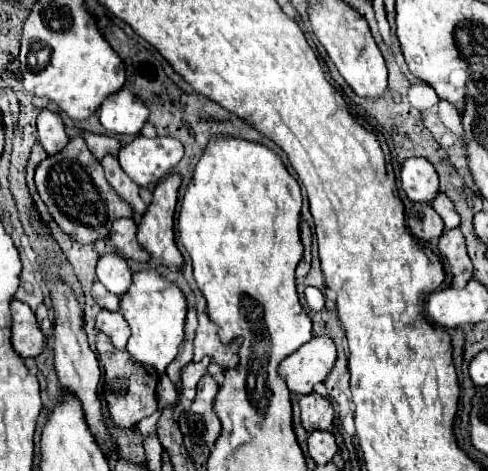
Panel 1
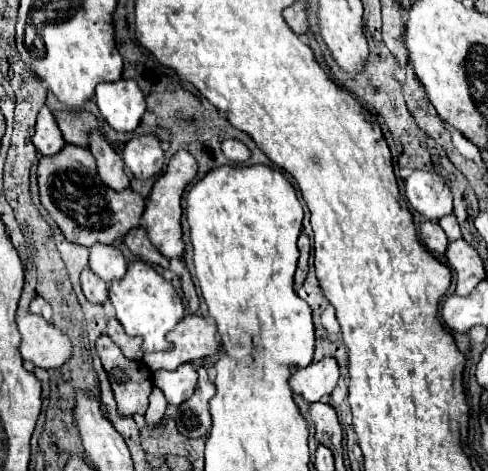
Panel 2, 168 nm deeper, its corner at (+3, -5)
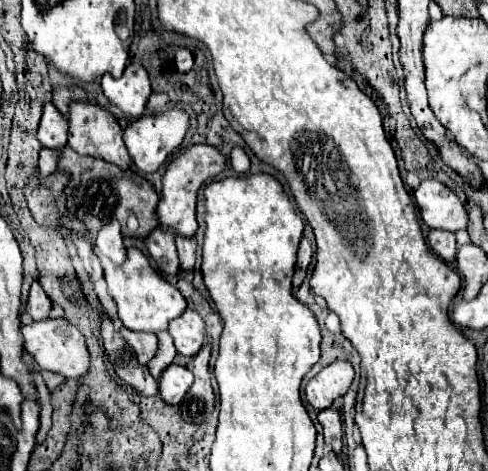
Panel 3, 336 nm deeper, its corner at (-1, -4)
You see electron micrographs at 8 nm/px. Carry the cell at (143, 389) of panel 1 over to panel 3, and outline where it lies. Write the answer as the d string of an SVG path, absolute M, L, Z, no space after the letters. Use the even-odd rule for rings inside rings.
M103 317L103 323L101 323L101 337L103 337L105 353L107 353L109 361L111 361L117 377L127 387L137 391L139 395L157 395L159 393L157 381L151 377L151 373L149 373L149 369L145 365L137 363L135 353L123 341L119 331L115 331L113 323L107 317Z

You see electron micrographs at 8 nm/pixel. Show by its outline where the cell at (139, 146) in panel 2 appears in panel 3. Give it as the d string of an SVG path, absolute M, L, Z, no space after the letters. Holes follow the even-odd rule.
M169 109L159 115L143 115L141 119L129 123L127 129L123 131L123 141L127 145L127 151L133 159L133 163L137 165L137 169L143 173L157 171L165 163L167 155L175 147L181 145L185 131L187 131L187 125L189 125L189 115L181 109Z

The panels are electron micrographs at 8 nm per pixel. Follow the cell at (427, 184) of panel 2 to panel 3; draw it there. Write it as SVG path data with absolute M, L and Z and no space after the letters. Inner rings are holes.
M423 179L413 191L421 219L431 229L457 231L467 227L467 211L457 195L435 179Z

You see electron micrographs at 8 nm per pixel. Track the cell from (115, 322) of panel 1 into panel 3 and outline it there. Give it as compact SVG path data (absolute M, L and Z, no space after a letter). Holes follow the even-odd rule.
M123 327L119 329L119 333L133 347L139 363L145 365L155 355L155 351L157 351L157 335L155 333L135 333L135 331L123 329Z

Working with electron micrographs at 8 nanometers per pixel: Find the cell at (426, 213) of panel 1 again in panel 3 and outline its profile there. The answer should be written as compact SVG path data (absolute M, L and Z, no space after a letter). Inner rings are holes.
M431 229L427 235L429 247L445 261L453 261L455 253L457 253L457 245L455 245L455 235L441 231L441 229Z

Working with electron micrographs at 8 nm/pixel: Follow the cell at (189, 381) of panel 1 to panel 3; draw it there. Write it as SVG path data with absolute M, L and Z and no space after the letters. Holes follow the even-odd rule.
M171 363L161 373L159 397L169 405L177 405L177 403L181 403L181 399L185 397L185 393L189 391L191 385L193 385L193 373L183 365Z

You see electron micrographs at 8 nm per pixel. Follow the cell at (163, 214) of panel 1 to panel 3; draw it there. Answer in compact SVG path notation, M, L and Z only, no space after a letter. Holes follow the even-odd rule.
M193 145L179 157L175 157L163 175L163 191L161 199L157 203L157 221L163 227L163 231L173 231L181 237L193 237L197 231L197 219L195 219L195 203L197 203L197 191L199 187L209 179L223 171L225 157L213 149L211 145Z

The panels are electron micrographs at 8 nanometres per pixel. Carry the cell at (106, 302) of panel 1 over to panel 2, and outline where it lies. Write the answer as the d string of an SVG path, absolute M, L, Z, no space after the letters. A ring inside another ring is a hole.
M89 266L81 272L81 286L83 286L83 294L89 302L105 304L109 300L107 298L107 284Z

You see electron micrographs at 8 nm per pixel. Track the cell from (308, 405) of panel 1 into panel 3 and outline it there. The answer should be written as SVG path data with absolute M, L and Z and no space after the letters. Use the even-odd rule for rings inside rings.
M323 409L319 413L319 423L323 425L323 435L325 443L339 455L341 453L341 437L343 437L343 425L341 425L341 415L335 409Z

